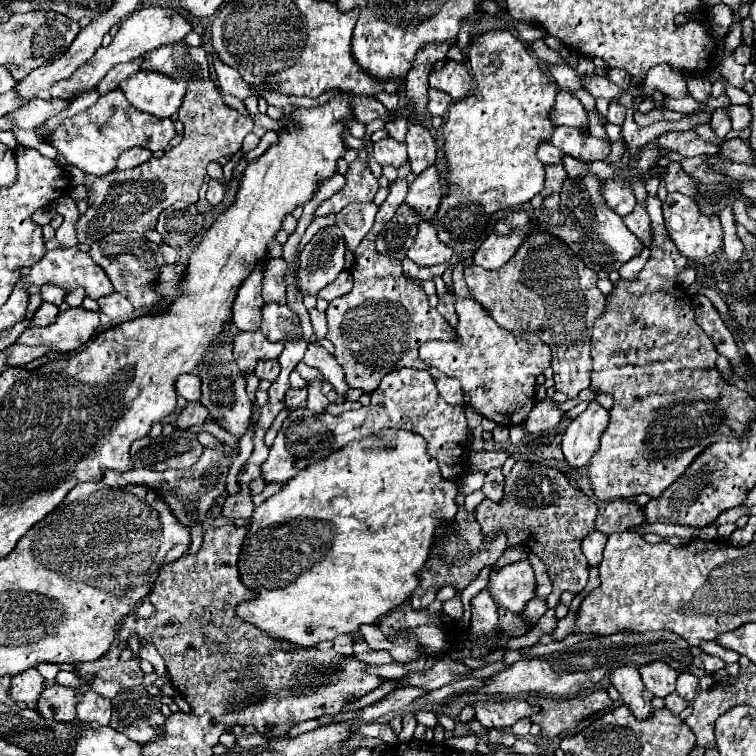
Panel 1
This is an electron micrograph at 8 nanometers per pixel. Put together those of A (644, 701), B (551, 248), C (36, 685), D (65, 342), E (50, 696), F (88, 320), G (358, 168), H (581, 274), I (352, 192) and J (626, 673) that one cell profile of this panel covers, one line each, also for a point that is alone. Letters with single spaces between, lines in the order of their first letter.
A J
B H
C
D F
E
G I

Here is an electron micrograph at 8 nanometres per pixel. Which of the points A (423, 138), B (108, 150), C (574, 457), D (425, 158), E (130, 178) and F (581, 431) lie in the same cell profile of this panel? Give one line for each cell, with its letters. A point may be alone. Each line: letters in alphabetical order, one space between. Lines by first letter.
A D
B
C F
E

